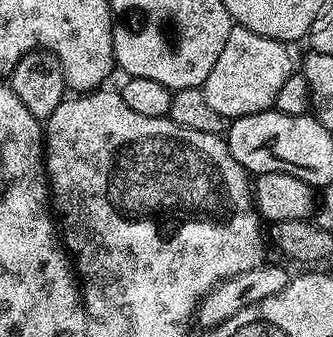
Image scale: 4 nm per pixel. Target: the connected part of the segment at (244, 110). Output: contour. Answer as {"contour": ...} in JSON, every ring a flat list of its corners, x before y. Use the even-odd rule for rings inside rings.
{"contour":[[239,26,232,27,226,46,222,46,222,54,218,54,218,62,214,62,202,85,210,107,229,118,269,111,275,105,278,90,294,71,288,48,283,40,266,38]]}

